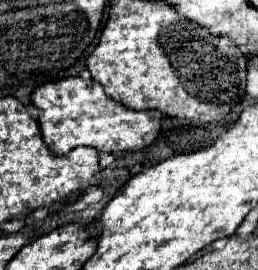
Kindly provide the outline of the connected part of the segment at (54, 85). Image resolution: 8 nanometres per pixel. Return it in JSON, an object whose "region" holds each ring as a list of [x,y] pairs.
{"region":[[[63,78],[59,82],[51,82],[39,86],[31,94],[33,104],[39,110],[39,126],[41,134],[45,134],[45,144],[57,156],[67,154],[77,146],[91,146],[99,152],[137,152],[151,146],[161,128],[161,116],[153,110],[137,112],[127,108],[103,94],[103,86],[93,80],[81,78]]]}

